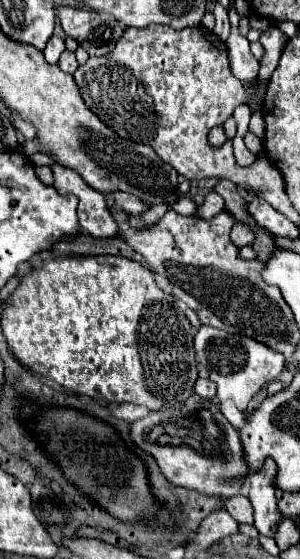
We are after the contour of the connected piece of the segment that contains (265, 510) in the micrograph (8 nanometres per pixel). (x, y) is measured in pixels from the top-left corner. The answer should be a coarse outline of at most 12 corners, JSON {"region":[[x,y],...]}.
{"region":[[274,462],[250,478],[254,526],[274,538],[282,514],[276,506]]}

